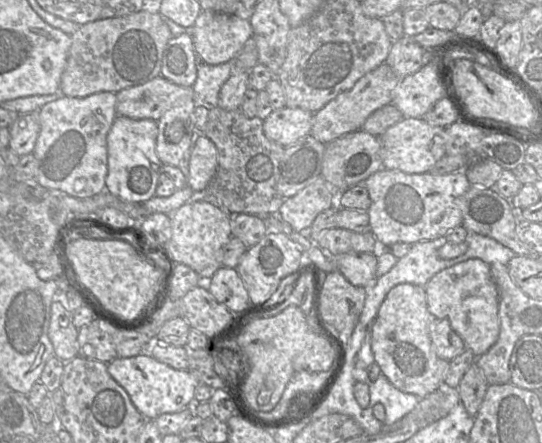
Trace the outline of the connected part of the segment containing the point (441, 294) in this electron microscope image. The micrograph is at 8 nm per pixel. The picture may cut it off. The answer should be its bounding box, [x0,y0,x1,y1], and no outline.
[425,259,499,357]

